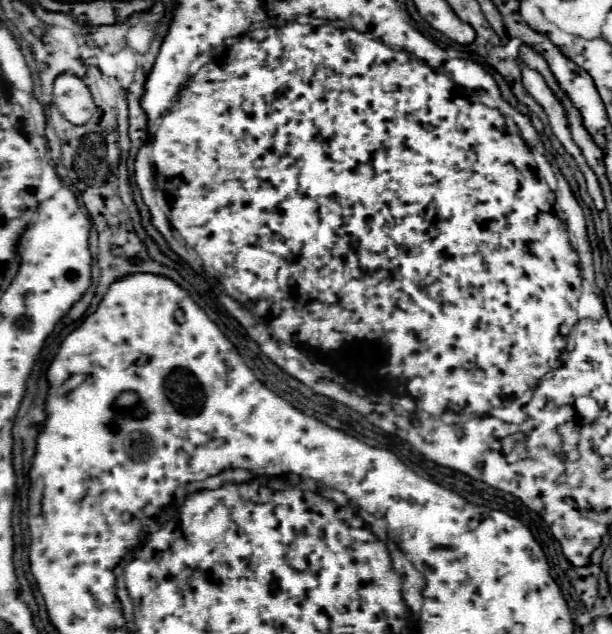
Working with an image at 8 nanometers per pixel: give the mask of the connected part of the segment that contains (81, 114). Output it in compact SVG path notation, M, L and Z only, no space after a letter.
M62 73L56 77L54 105L70 123L76 123L76 125L86 123L96 113L96 105L92 101L92 95L86 83L72 73Z

